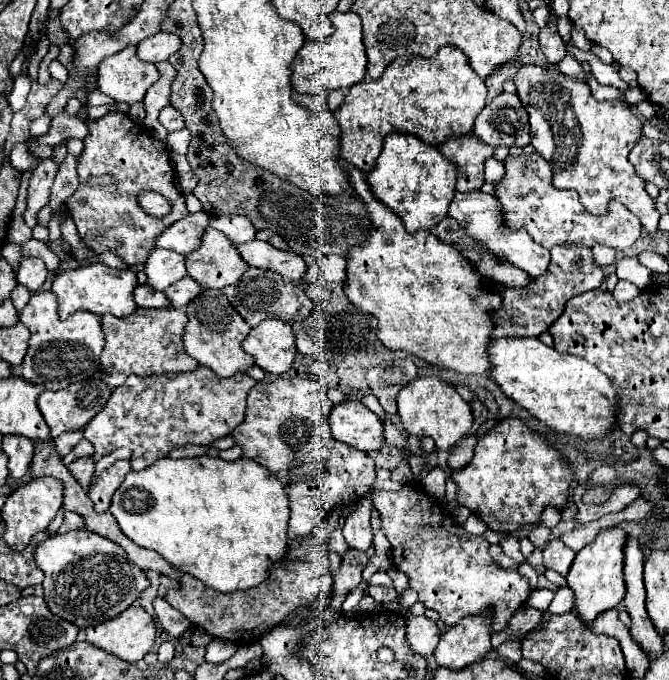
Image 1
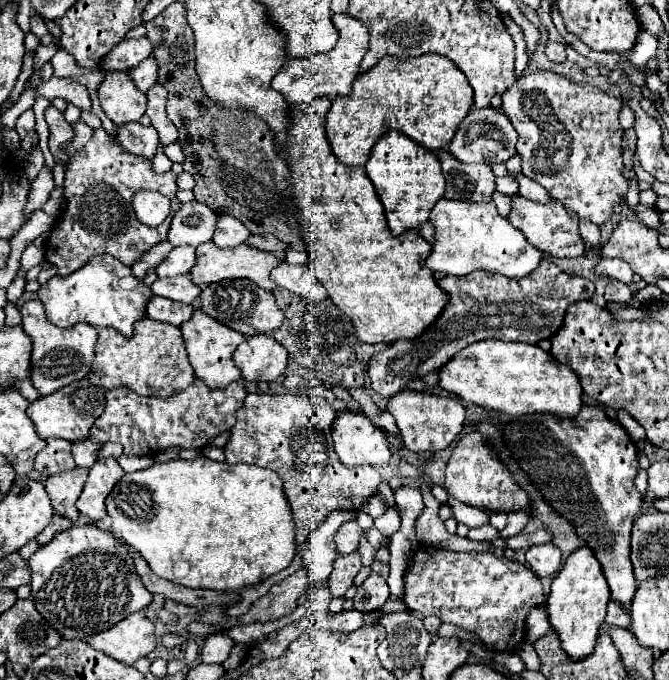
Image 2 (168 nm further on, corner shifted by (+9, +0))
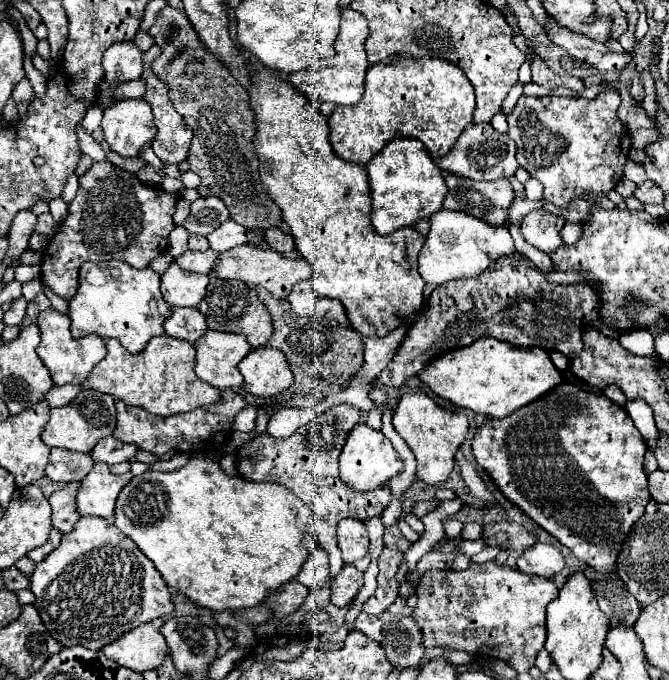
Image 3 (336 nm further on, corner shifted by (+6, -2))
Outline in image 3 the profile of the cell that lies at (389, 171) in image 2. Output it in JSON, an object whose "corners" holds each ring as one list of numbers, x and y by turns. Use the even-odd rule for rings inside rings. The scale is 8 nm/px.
{"corners":[[396,138,386,144,368,164,372,214,370,222,378,234,392,234,398,228,414,226,422,218,430,218,442,210,444,196,448,192,444,172,428,156,424,144,416,138]]}

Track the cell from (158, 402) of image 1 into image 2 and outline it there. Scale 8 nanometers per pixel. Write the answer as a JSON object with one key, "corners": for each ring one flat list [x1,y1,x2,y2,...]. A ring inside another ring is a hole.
{"corners":[[195,378,193,384,189,384,189,388,179,390,177,394,171,394,169,398,139,396,139,394,133,394,133,390,129,390,129,388,113,388,113,390,105,392,105,400,107,400,105,410,93,424,93,430,89,430,89,440,99,442,99,444,119,442,123,446,125,456,153,456,159,450,165,450,171,446,199,450,207,444,207,440,211,440,213,436,217,436,217,434,229,430,229,426,233,426,235,412,241,408,245,394,247,394,247,388,243,386,243,382,233,382,223,388,209,388,199,378]]}

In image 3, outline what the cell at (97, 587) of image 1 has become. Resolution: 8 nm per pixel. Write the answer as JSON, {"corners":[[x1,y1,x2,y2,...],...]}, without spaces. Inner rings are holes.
{"corners":[[82,516,74,530,62,536,60,546,36,564,36,570,30,576,30,590,36,596,34,608,38,610,50,636,66,648,80,644,84,648,100,650,140,624,168,616,174,610,172,592,164,586,164,580,156,572,154,564,114,524,94,516]]}

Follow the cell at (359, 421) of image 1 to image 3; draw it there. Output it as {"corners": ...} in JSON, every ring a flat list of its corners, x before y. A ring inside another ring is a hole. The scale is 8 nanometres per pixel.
{"corners":[[358,424,350,434,340,454,340,480,358,492,370,492,382,488,402,470,402,460,394,450,392,442,380,432,372,430,366,424]]}

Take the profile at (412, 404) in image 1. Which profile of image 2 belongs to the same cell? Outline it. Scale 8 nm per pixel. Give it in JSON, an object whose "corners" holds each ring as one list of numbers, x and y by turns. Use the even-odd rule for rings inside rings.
{"corners":[[403,390,389,398,387,412,393,414,401,434,403,442,411,452,437,452,447,448,463,430,465,424,465,408,461,406,459,400,445,398,445,396,435,396,429,392,415,392,415,390]]}

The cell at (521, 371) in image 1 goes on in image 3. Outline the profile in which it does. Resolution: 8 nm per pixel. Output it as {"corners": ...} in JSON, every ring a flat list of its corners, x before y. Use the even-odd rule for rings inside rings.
{"corners":[[490,336,474,340,470,346,454,348,432,360,424,372,418,372,418,378,430,386,436,396,458,408,468,408,488,418,506,418,514,410,538,400,564,380,546,350,518,348]]}

